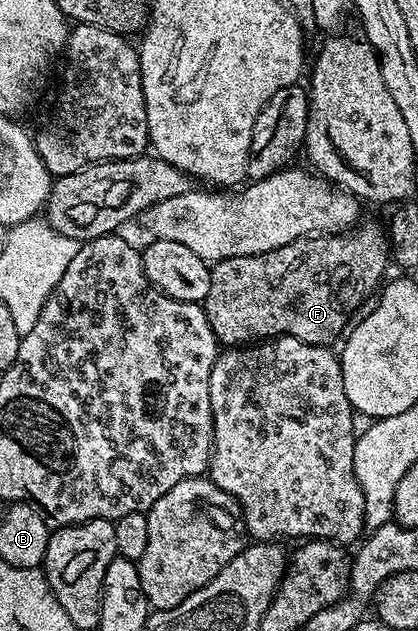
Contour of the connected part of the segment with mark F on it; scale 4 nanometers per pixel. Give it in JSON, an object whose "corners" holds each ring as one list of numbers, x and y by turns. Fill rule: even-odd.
{"corners":[[367,222,357,226,347,233,296,239,293,243,287,243,278,249,267,251,261,255,239,255,238,257,221,259,220,262,211,264,210,293,206,293,202,306,206,317,210,321,210,329,216,334,217,344,223,345,225,348,239,347,241,345,251,344,253,341,271,339,278,335,293,335,294,338,300,339,304,343,313,343,319,347,328,347,332,345,332,342,334,342,336,338,339,340,341,336,345,334,346,328,349,326,348,318,359,309,360,302,362,302,372,290,375,292,377,288,381,286,382,280,385,278,384,270,390,267,390,244,385,228,383,226,379,227,376,223,366,223]]}

